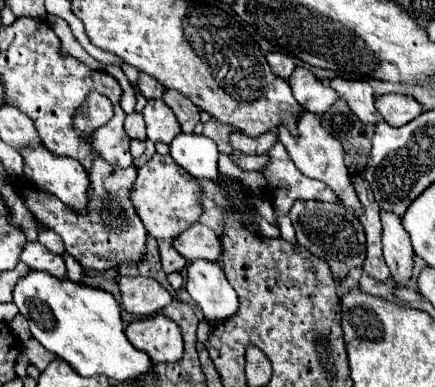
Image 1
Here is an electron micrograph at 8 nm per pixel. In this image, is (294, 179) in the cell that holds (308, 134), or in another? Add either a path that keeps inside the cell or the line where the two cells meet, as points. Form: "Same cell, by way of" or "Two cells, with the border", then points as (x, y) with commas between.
Two cells, with the border (279, 142), (285, 146), (289, 157), (291, 157), (297, 169), (303, 175), (325, 182), (326, 186), (333, 190)

